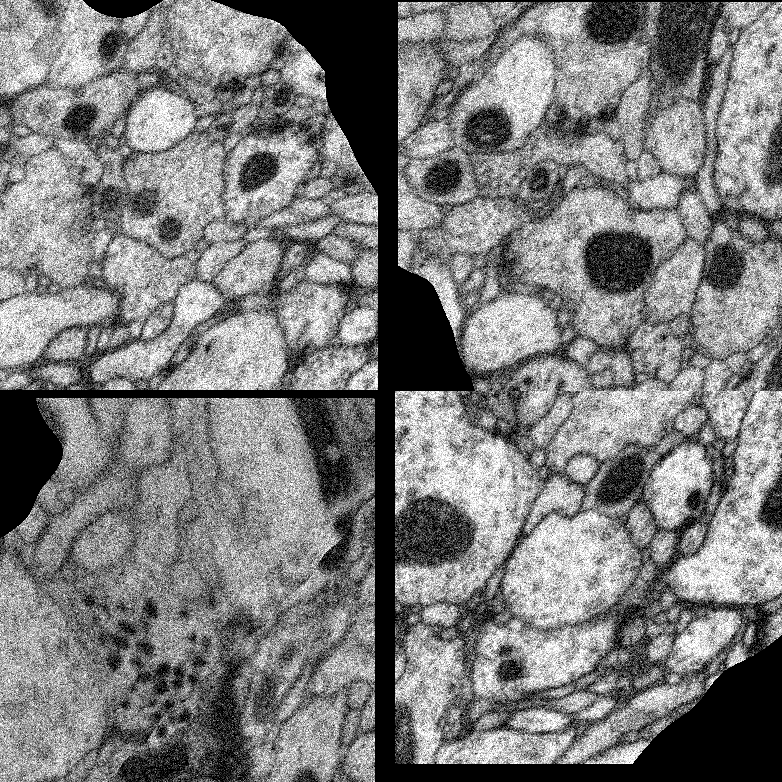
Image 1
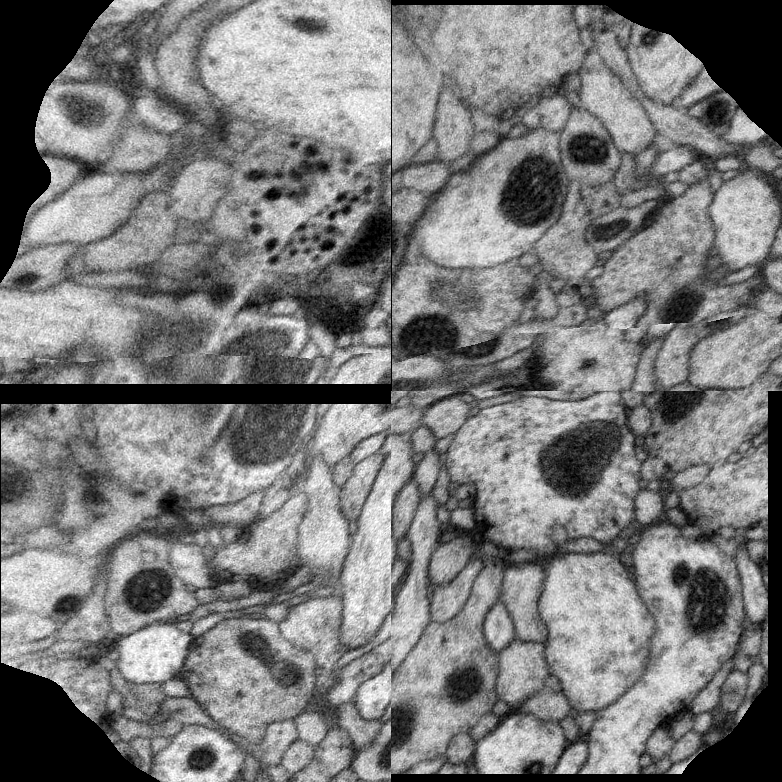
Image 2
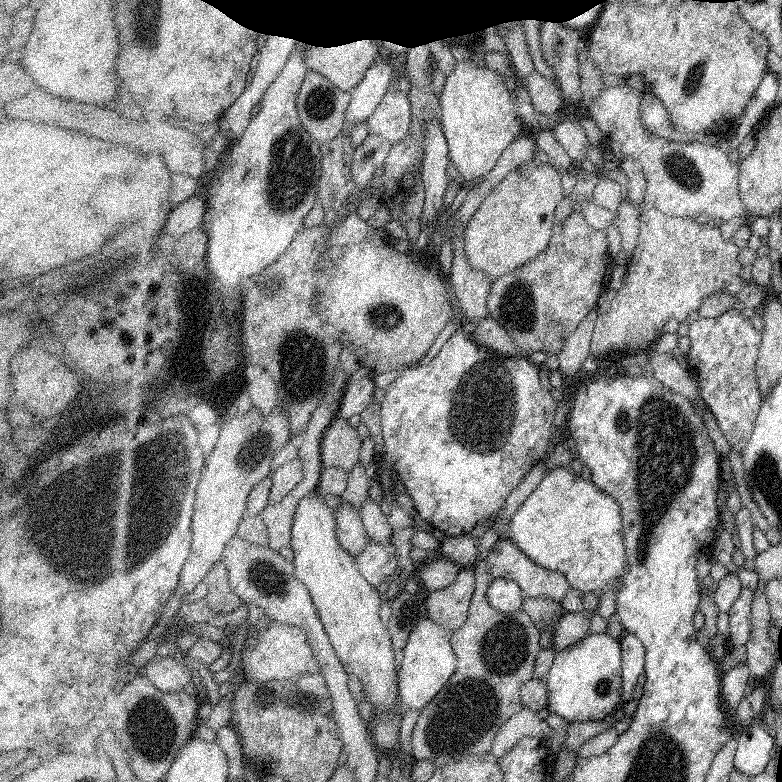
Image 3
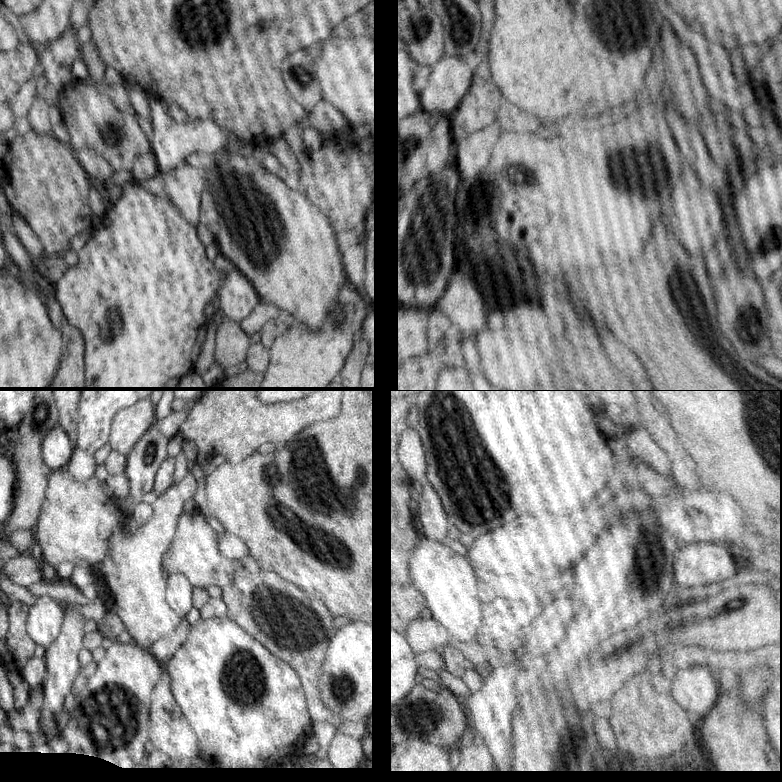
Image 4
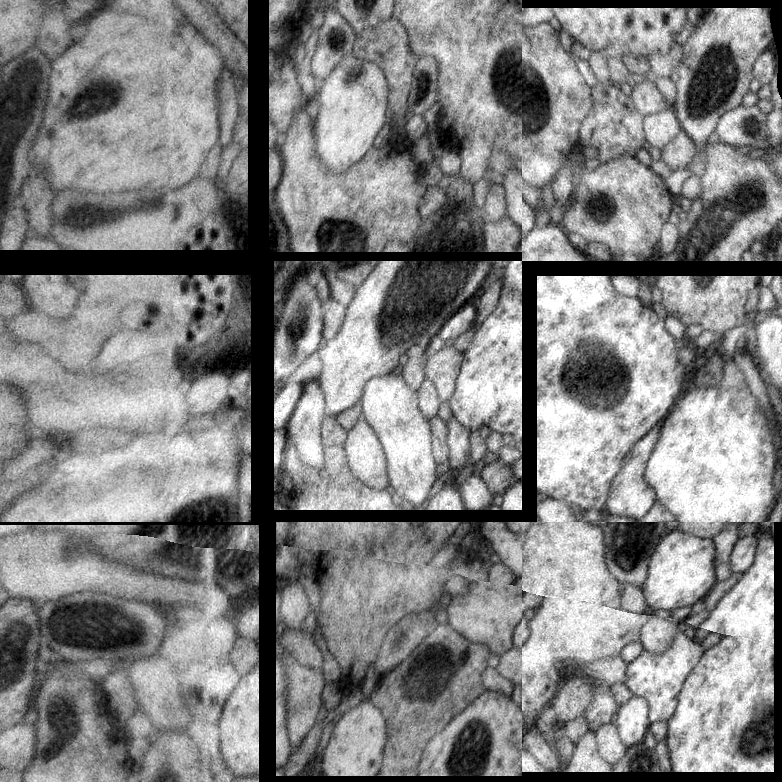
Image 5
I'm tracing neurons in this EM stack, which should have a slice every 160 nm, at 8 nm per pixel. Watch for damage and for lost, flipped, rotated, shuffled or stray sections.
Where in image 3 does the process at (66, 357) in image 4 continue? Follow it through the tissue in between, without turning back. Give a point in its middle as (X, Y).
(507, 560)

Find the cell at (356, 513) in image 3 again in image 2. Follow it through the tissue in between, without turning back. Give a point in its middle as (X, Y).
(407, 506)

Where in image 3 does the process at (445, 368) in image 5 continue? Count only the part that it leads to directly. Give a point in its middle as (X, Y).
(342, 447)

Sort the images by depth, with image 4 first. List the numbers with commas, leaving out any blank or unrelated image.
4, 5, 1, 2, 3

